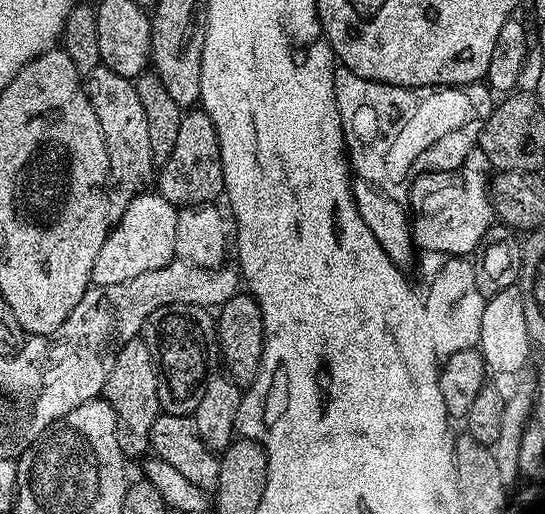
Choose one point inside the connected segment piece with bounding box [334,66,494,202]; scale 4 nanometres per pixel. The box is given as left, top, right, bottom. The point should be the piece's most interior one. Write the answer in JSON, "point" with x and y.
{"point":[437,128]}

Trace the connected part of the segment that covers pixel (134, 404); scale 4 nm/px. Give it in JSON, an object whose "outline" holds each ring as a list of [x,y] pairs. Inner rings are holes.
{"outline":[[[142,338],[126,342],[114,358],[114,366],[110,370],[110,378],[106,378],[102,399],[111,406],[116,415],[116,433],[118,446],[126,458],[140,456],[149,451],[152,443],[156,418],[162,409],[158,402],[158,373],[156,363]]]}

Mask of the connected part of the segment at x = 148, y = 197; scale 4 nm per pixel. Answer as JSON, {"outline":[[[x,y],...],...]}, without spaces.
{"outline":[[[145,190],[135,196],[130,206],[126,206],[122,218],[111,225],[106,242],[102,242],[102,250],[98,250],[98,258],[94,258],[92,284],[98,288],[114,286],[118,282],[130,282],[138,278],[138,274],[146,274],[146,270],[165,268],[176,256],[174,230],[178,226],[177,211],[177,205],[166,202],[166,198],[162,198],[159,191]]]}

